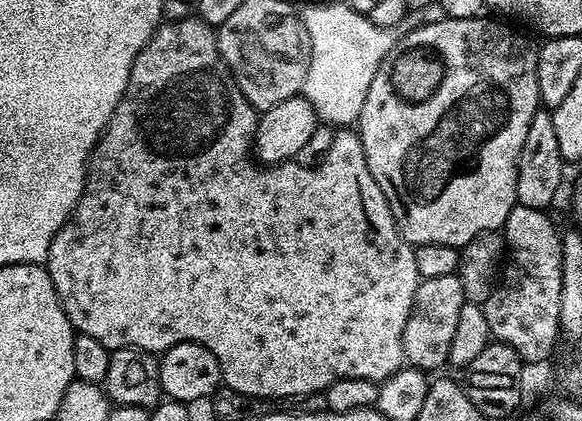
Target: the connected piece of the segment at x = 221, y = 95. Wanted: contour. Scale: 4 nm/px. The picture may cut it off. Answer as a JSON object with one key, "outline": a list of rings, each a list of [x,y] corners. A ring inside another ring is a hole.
{"outline":[[[198,18],[179,20],[176,24],[167,23],[160,23],[159,29],[151,35],[151,41],[137,54],[137,58],[133,62],[133,70],[129,74],[129,86],[125,86],[125,94],[121,98],[117,110],[111,116],[111,119],[107,121],[107,126],[99,136],[99,141],[95,143],[95,148],[91,151],[90,160],[87,161],[87,181],[83,183],[83,193],[79,199],[79,205],[72,212],[71,219],[63,225],[63,230],[55,235],[53,242],[49,246],[45,267],[49,278],[53,282],[53,286],[57,290],[57,298],[61,302],[61,306],[65,310],[72,328],[75,329],[78,335],[97,338],[97,342],[101,342],[101,346],[105,346],[109,350],[140,348],[146,352],[162,354],[167,349],[177,346],[181,342],[200,344],[208,348],[217,358],[217,362],[223,371],[222,383],[226,387],[237,390],[237,394],[242,396],[262,398],[267,402],[270,402],[274,396],[296,396],[296,398],[302,398],[314,392],[321,392],[341,378],[369,378],[376,382],[382,382],[385,378],[389,378],[397,369],[404,367],[405,364],[403,359],[403,331],[405,330],[405,322],[409,322],[415,291],[419,289],[421,281],[417,274],[415,249],[403,239],[403,235],[396,228],[393,210],[389,210],[389,202],[385,198],[385,194],[381,194],[381,186],[377,186],[377,182],[373,182],[373,174],[369,174],[369,162],[365,162],[365,150],[361,146],[361,138],[358,131],[352,130],[347,126],[340,127],[336,131],[329,157],[331,176],[322,176],[318,167],[306,168],[298,162],[260,166],[253,159],[255,131],[259,125],[260,113],[248,102],[245,94],[241,94],[241,90],[236,86],[231,73],[227,70],[227,63],[219,57],[219,42],[216,29]]]}

